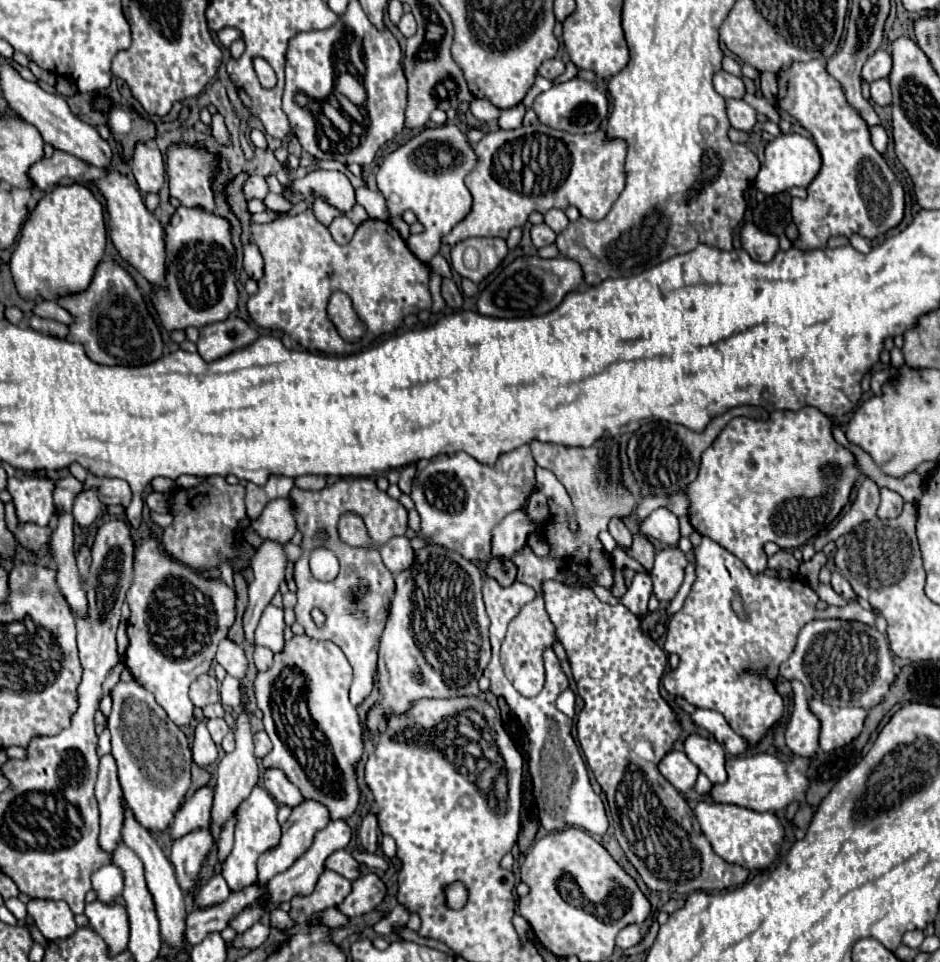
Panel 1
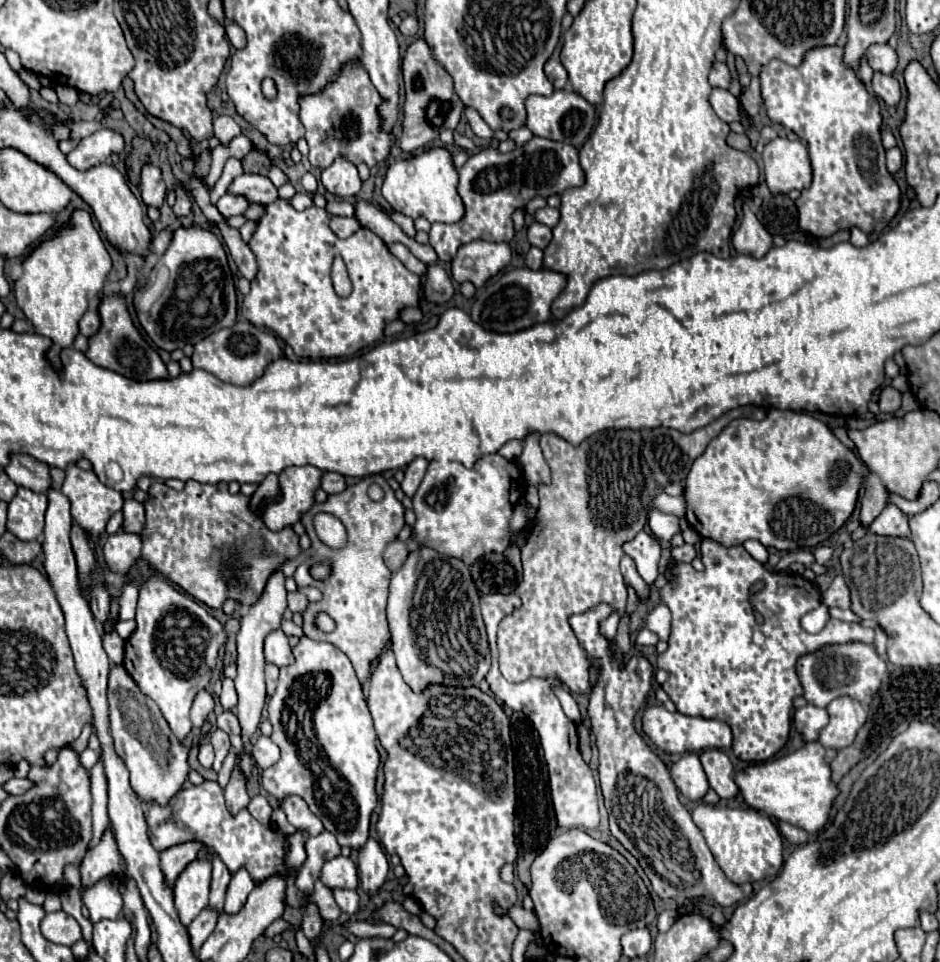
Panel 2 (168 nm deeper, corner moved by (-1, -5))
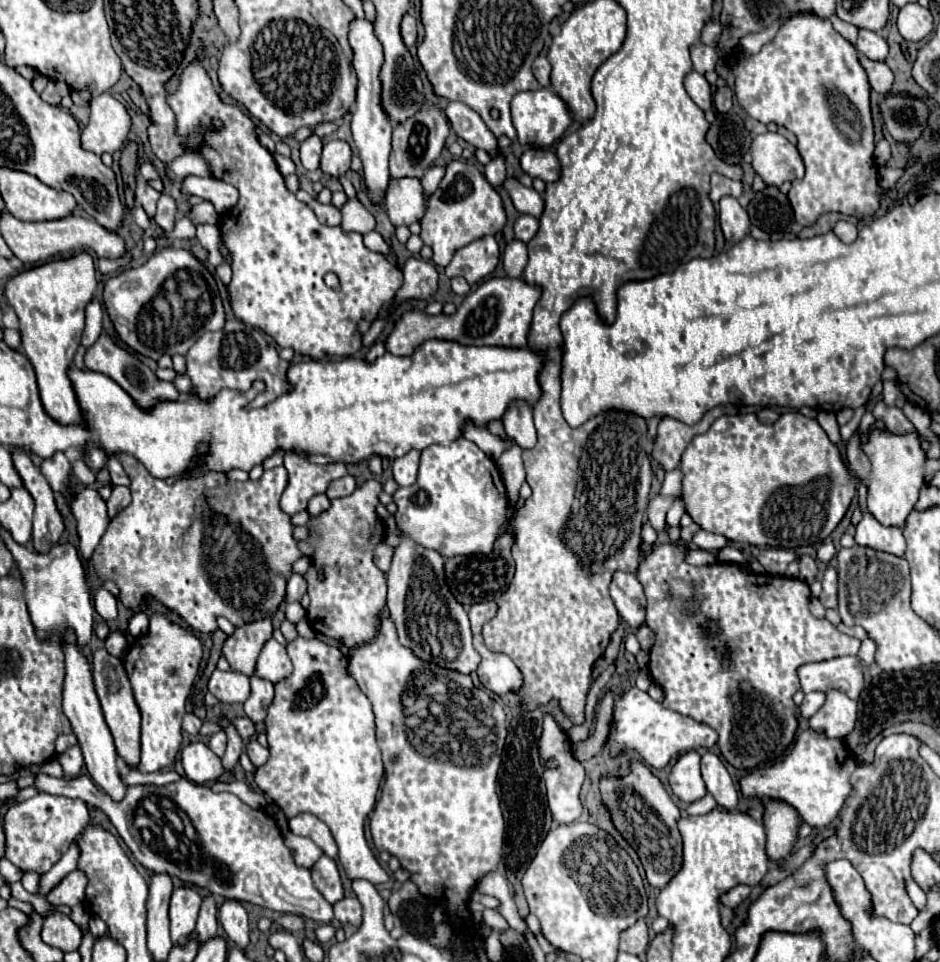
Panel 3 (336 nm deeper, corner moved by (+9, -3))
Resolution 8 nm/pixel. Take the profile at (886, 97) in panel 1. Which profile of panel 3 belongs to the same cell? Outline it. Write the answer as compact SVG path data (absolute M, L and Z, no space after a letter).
M858 55L858 59L860 59L860 65L864 67L864 71L866 71L866 75L868 75L870 87L872 87L876 93L880 93L882 97L888 95L890 89L892 89L892 81L894 81L894 75L892 75L892 71L888 69L888 65L882 63L882 61L870 61L870 59L864 57L864 55Z

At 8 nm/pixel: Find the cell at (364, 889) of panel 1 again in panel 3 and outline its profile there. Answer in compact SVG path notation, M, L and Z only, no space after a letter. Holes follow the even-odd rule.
M42 771L34 775L34 787L40 793L78 797L78 799L102 809L110 817L112 825L116 827L116 831L120 833L120 837L124 839L124 843L128 845L128 849L132 851L136 861L154 873L168 873L172 877L178 877L184 883L190 883L196 887L206 887L214 895L262 905L262 907L278 911L278 913L294 913L294 915L302 915L312 921L318 921L318 923L330 923L334 919L332 905L320 895L320 891L316 891L310 871L304 867L298 867L294 863L290 849L282 841L276 821L266 811L248 807L232 793L214 793L206 785L192 783L190 779L180 779L176 783L168 783L164 787L132 785L132 787L128 787L126 797L116 803L106 793L96 789L92 779L86 775L78 775L72 779L68 779L68 777L56 779L56 777L50 777ZM150 795L168 797L170 801L176 803L178 809L182 809L190 817L190 821L196 829L196 835L198 835L200 853L204 857L204 861L200 861L196 865L196 869L190 863L182 865L178 861L172 861L166 855L158 853L156 849L152 849L150 845L144 843L142 829L136 827L134 815L136 815L136 807L140 807L142 801ZM218 865L222 865L222 869L228 871L228 875L230 875L228 881L220 879L216 875Z

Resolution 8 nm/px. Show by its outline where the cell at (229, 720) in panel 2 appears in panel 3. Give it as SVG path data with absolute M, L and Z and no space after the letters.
M218 717L218 719L220 719L220 721L228 721L228 723L232 723L232 725L236 727L238 735L240 735L244 741L248 741L248 739L252 739L252 737L256 735L254 723L252 723L248 717L240 717L240 719L226 719L226 717Z

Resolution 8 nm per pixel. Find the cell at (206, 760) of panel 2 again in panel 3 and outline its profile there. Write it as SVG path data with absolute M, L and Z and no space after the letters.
M194 741L186 745L180 757L186 777L194 783L202 785L208 781L216 781L224 773L220 757L214 755L202 741Z

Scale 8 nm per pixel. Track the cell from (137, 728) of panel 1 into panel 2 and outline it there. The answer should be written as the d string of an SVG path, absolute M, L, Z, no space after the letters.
M122 665L110 667L108 705L114 745L118 755L126 761L132 789L144 801L158 801L160 805L166 805L166 801L170 801L170 797L174 797L174 793L178 793L182 783L188 779L188 747L174 741L174 735L170 733L158 705L138 689L136 681Z

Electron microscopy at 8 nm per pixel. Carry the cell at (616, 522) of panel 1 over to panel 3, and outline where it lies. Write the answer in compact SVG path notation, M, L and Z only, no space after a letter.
M616 571L610 583L610 597L614 599L614 605L618 613L624 617L624 621L638 629L644 623L646 617L646 597L640 581L634 573Z

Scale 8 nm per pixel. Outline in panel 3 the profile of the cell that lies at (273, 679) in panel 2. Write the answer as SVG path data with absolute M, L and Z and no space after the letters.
M256 675L250 677L250 697L244 701L244 711L246 717L252 719L254 723L262 723L266 717L266 709L274 697L274 687L266 679L260 679Z

